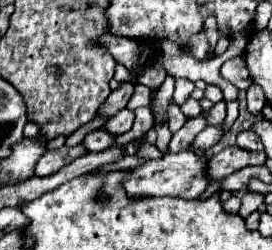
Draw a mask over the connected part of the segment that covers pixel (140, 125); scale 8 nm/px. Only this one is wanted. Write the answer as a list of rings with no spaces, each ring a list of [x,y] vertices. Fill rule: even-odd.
[[[148,106],[140,107],[135,110],[135,121],[133,125],[134,126],[130,131],[121,134],[116,138],[115,142],[111,145],[111,147],[126,145],[146,135],[146,133],[154,125],[154,117]]]

